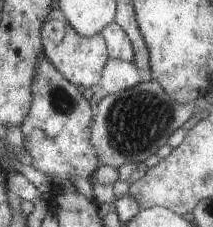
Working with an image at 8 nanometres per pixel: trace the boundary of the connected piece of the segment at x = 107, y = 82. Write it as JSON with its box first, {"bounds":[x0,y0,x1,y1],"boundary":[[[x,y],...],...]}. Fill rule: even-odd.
{"bounds":[99,58,140,94],"boundary":[[[109,58],[104,64],[99,86],[111,94],[131,88],[137,83],[140,83],[140,76],[132,62]]]}

